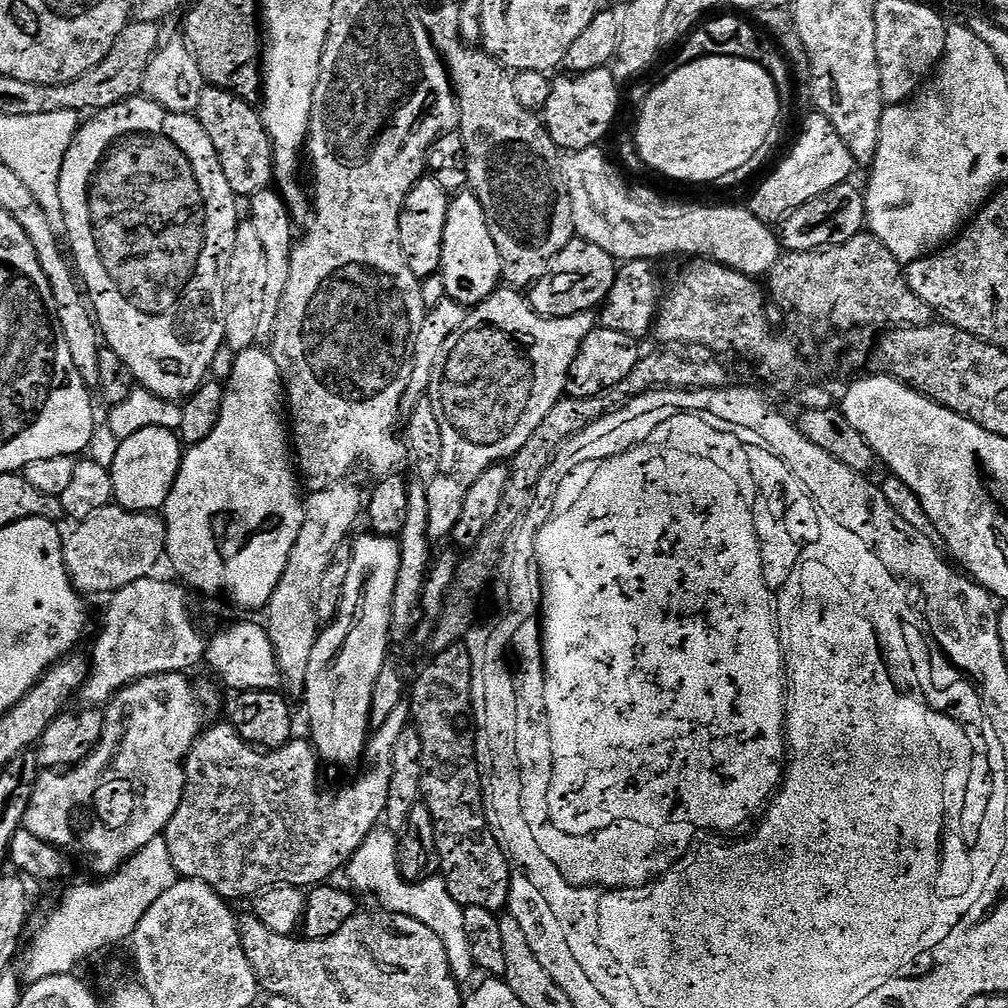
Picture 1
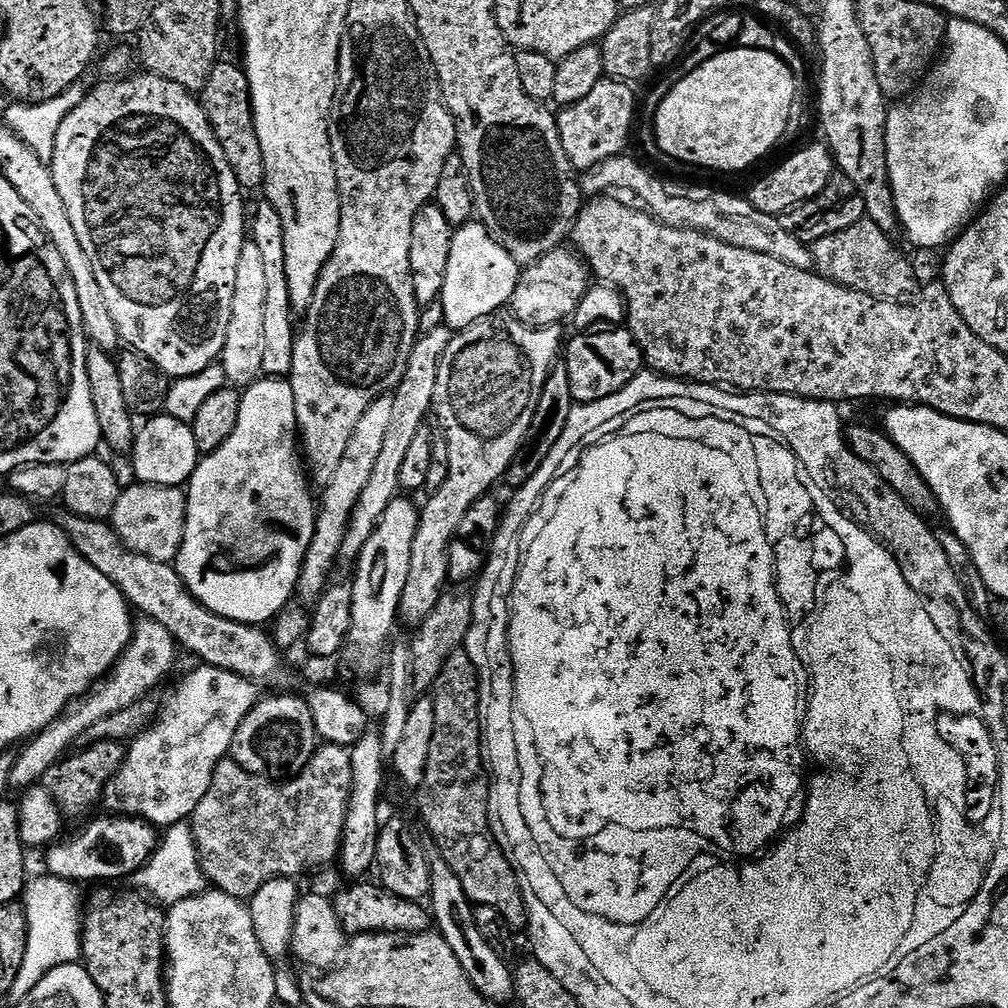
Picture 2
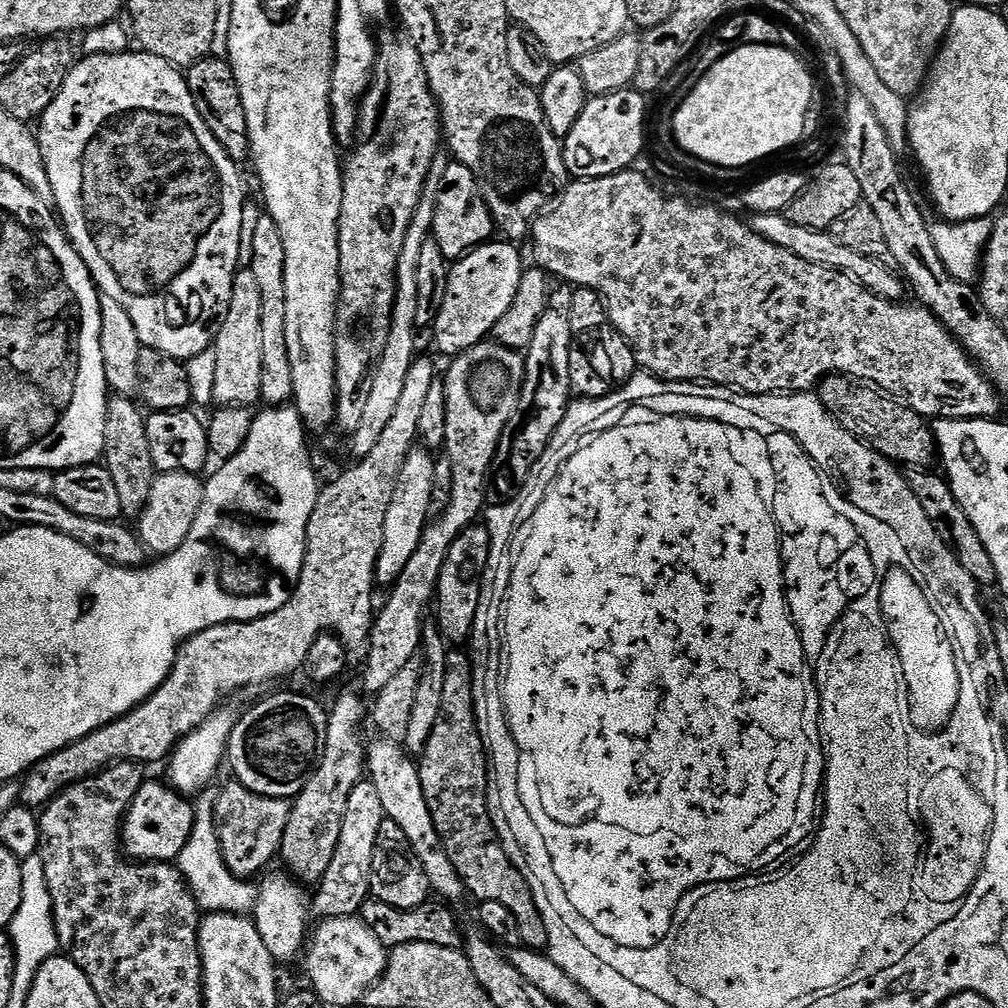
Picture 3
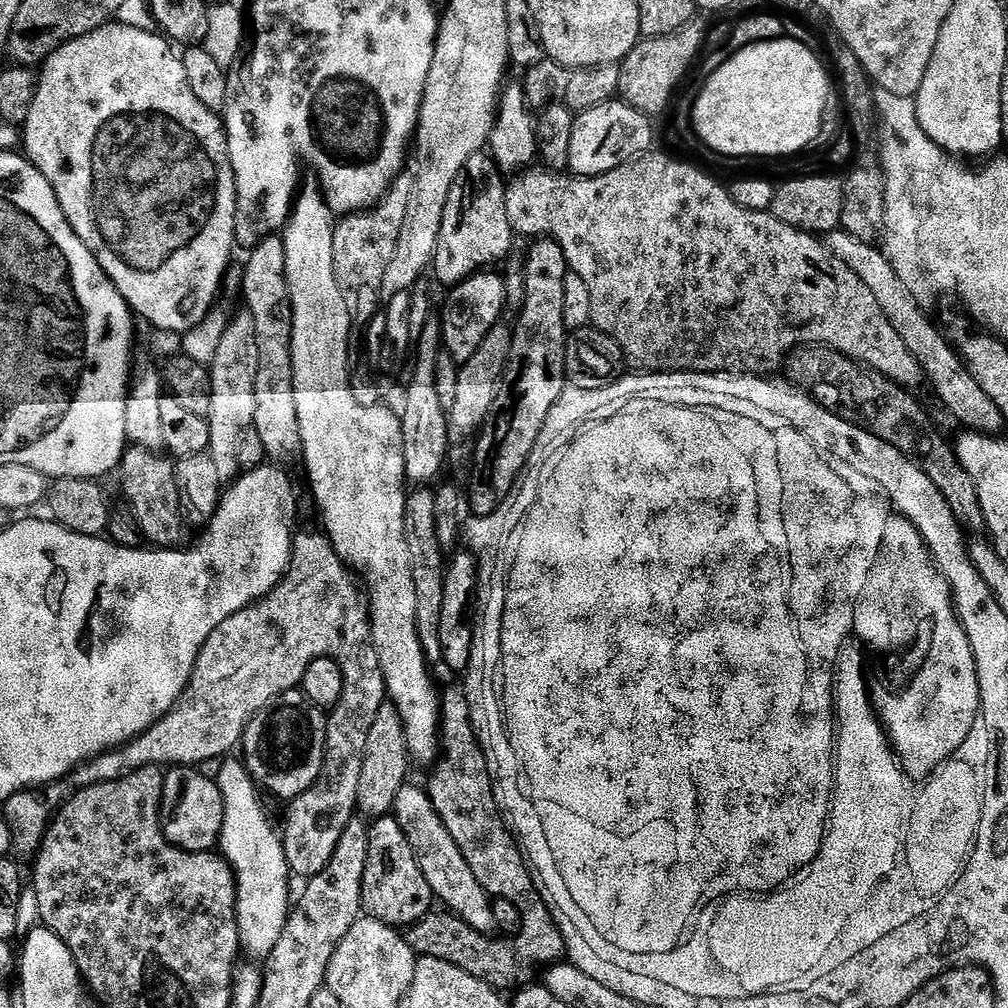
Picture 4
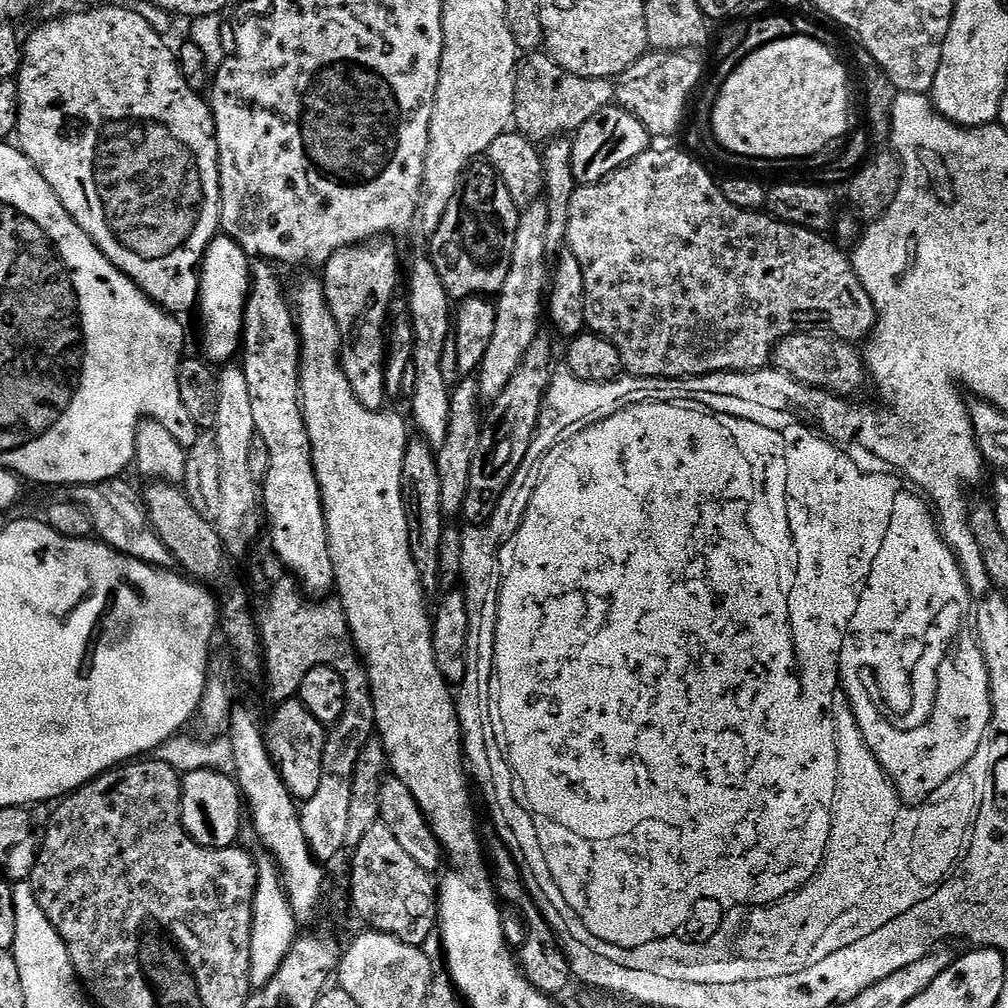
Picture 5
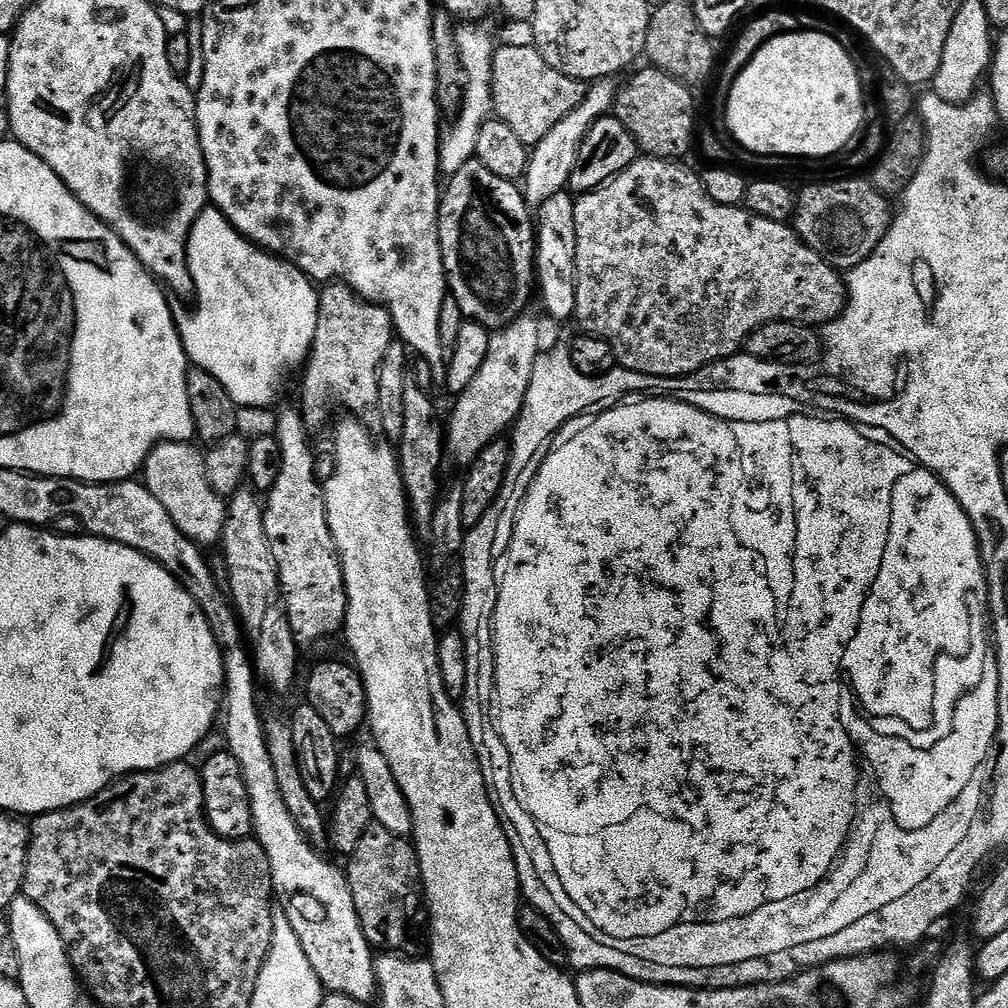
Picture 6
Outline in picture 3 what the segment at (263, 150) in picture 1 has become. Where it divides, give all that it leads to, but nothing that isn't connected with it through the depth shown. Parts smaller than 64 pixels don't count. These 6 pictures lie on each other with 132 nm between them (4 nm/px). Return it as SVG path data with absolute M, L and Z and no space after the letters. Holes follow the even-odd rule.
M209 54L186 69L186 79L190 86L190 94L194 98L194 106L198 106L198 114L202 114L202 122L210 126L210 134L218 138L222 150L226 150L226 154L232 160L247 161L252 150L252 143L248 137L242 94L238 90L238 82L234 78L231 64L227 59Z

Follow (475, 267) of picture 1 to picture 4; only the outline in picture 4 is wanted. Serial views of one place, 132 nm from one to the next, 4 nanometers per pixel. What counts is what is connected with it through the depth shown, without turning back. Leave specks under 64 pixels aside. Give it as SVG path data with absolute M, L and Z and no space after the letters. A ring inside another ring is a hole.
M481 270L475 276L469 276L461 284L455 285L448 296L448 301L444 304L444 313L440 316L438 331L442 337L442 348L445 353L453 357L458 365L462 365L470 358L474 358L474 350L482 346L482 338L490 334L490 330L495 324L501 323L504 312L504 299L508 296L508 288L504 285L504 280L500 276L495 276L495 271Z

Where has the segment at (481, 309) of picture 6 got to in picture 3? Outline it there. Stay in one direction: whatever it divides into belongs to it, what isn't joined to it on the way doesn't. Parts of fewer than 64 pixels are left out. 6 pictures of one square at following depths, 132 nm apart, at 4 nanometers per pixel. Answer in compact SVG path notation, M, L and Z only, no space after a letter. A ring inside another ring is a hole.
M452 162L440 175L440 191L436 193L436 209L432 223L431 239L438 242L442 254L450 262L461 260L467 252L472 252L479 244L487 244L493 239L492 215L484 201L484 189L480 181L466 165Z

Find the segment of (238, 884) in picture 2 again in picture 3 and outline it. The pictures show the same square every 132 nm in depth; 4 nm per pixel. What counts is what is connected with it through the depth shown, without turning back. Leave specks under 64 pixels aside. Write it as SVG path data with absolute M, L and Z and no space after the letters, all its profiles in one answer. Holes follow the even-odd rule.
M238 782L231 783L219 789L216 800L215 820L220 852L235 876L252 878L255 872L263 873L269 867L267 864L279 857L292 805L279 796L254 794Z

